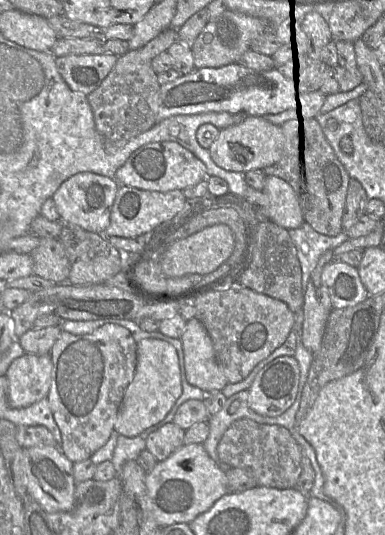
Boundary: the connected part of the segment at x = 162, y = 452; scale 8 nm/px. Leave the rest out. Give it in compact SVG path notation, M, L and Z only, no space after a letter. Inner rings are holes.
M174 422L167 423L146 437L146 450L158 462L166 460L184 445L185 430Z

